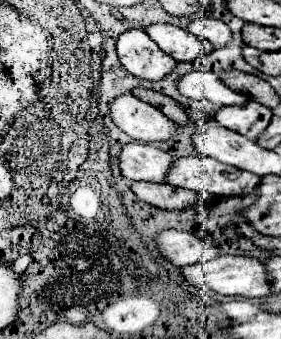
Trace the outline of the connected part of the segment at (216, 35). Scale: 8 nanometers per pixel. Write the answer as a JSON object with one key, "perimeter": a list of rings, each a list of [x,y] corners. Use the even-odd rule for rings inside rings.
{"perimeter":[[[202,16],[202,18],[194,18],[190,24],[188,24],[188,30],[198,36],[200,40],[208,42],[210,46],[224,46],[232,40],[232,32],[230,28],[222,22],[222,20],[216,20],[212,16]]]}

